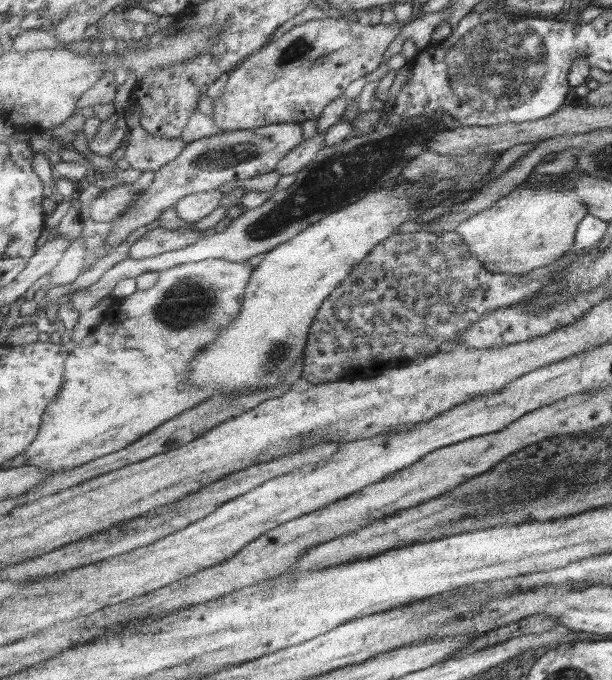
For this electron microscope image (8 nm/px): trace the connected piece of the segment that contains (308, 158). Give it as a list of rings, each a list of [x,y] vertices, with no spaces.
[[[327,130],[319,132],[298,144],[291,152],[277,164],[275,171],[279,174],[296,174],[307,164],[311,164],[315,160],[315,156],[325,148],[325,138],[327,138]]]

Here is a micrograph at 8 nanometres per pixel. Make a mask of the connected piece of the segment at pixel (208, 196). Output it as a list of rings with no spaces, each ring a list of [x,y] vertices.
[[[219,188],[215,191],[199,192],[183,197],[175,206],[177,216],[187,222],[199,222],[221,206],[225,193]]]

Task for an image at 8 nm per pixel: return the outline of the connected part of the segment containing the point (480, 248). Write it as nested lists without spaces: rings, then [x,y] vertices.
[[[551,180],[549,184],[543,186],[533,186],[526,181],[507,196],[494,202],[491,208],[461,222],[461,226],[456,231],[463,235],[473,255],[489,272],[523,275],[557,263],[575,246],[579,225],[589,214],[589,208],[579,200],[579,194],[575,194],[573,188],[563,188],[561,181],[563,180]]]

